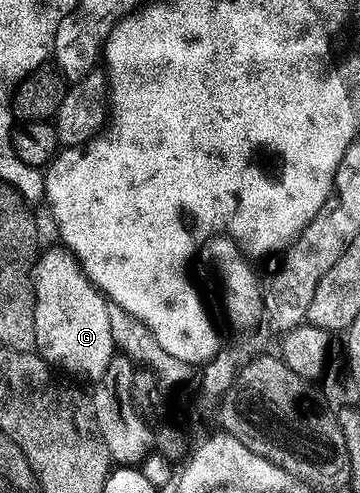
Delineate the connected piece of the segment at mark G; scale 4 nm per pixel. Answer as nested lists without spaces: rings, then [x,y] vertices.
[[[64,246],[41,253],[34,267],[35,349],[51,369],[63,368],[89,382],[98,381],[116,354],[112,325],[108,323],[111,305],[87,276],[78,260]]]

